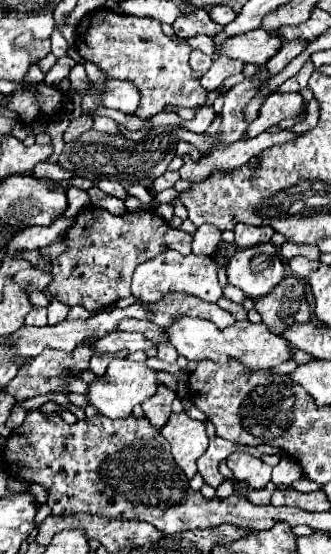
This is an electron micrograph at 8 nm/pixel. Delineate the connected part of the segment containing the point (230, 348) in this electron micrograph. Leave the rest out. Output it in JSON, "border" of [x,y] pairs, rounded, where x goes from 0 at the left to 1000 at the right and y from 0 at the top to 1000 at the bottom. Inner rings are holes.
{"border":[[[547,572],[529,579],[511,594],[511,619],[535,630],[541,641],[553,641],[565,652],[601,652],[631,648],[650,655],[692,655],[692,648],[722,652],[746,673],[770,670],[807,670],[837,662],[855,652],[873,652],[885,644],[885,626],[867,612],[819,601],[801,583],[758,583],[758,579],[716,579],[686,594],[656,594],[650,583],[631,583],[619,576],[583,576],[583,572]]]}

